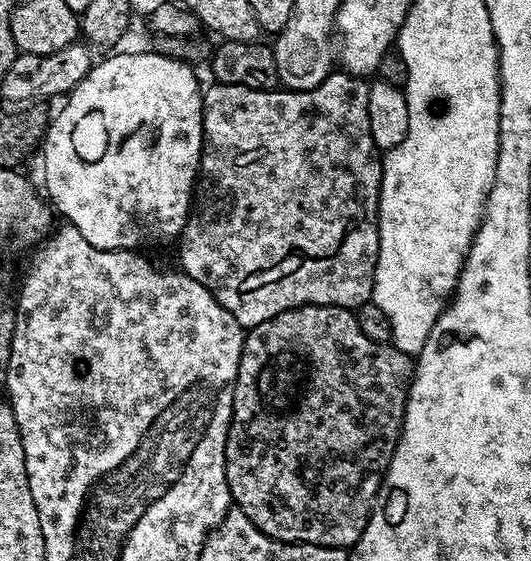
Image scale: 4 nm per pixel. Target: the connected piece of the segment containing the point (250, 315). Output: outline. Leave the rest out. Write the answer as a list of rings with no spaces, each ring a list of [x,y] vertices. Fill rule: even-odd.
[[[332,73],[327,76],[317,89],[308,91],[288,91],[286,89],[276,89],[273,91],[258,91],[249,89],[245,85],[229,85],[228,83],[212,82],[211,88],[203,91],[203,154],[199,156],[199,174],[195,190],[193,192],[193,202],[191,204],[191,213],[187,216],[187,224],[183,227],[183,234],[177,240],[179,246],[179,263],[183,274],[188,275],[193,281],[205,285],[209,293],[220,303],[221,306],[239,323],[240,327],[250,329],[277,317],[277,313],[291,311],[295,307],[345,307],[356,309],[363,303],[372,302],[371,290],[375,284],[375,266],[379,256],[379,194],[381,193],[381,181],[383,180],[383,160],[381,158],[380,148],[375,146],[373,133],[369,129],[369,83],[366,78],[348,75],[346,73]]]

